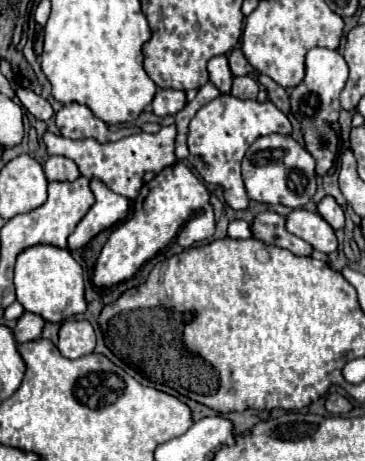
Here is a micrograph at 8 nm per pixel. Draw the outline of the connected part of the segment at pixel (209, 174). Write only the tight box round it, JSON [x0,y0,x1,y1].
[188,95,292,211]

